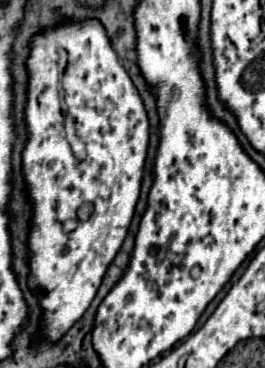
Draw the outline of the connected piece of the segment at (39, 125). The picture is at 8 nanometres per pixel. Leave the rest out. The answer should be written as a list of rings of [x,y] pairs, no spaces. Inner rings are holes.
[[[99,21],[85,23],[63,23],[61,27],[37,35],[29,57],[29,101],[27,101],[27,131],[29,141],[23,151],[23,173],[29,185],[31,203],[35,205],[33,227],[29,235],[31,251],[31,277],[29,287],[33,287],[41,297],[41,307],[45,311],[43,335],[57,341],[91,305],[101,279],[119,251],[127,229],[133,219],[133,211],[141,193],[141,181],[145,171],[145,159],[149,151],[149,119],[145,103],[135,89],[131,77],[123,69],[113,51],[109,37]],[[57,49],[67,51],[67,85],[63,83],[63,97],[67,97],[68,113],[75,118],[77,133],[87,145],[87,157],[79,161],[67,139],[65,139],[65,115],[59,107],[59,75],[57,75]],[[89,201],[95,205],[93,215],[81,221],[75,231],[63,233],[63,223],[69,217],[77,217],[77,209]]]

